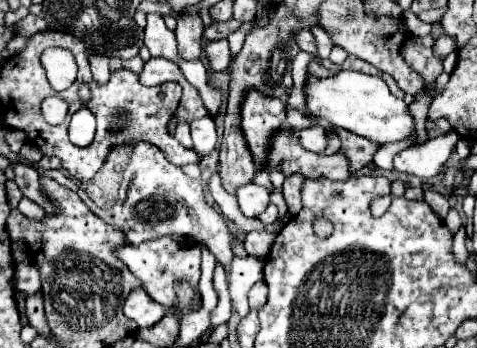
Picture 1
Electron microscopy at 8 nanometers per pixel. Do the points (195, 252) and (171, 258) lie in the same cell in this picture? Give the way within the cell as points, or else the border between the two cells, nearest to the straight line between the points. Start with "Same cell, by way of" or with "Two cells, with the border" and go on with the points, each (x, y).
Same cell, by way of (181, 266)

